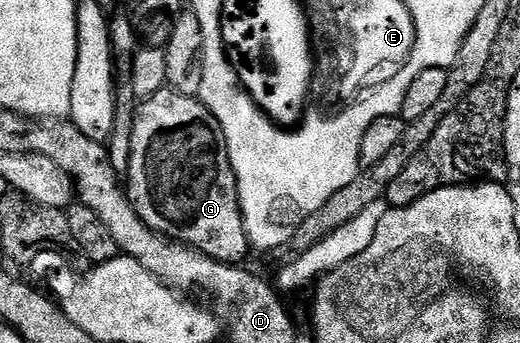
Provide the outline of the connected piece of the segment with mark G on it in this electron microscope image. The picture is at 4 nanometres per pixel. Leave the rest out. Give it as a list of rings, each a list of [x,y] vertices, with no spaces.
[[[162,86],[155,96],[137,105],[132,126],[132,154],[128,173],[128,195],[136,214],[151,230],[200,250],[213,260],[235,266],[252,252],[244,226],[238,197],[238,183],[228,154],[224,130],[201,99],[185,96],[169,86]]]

